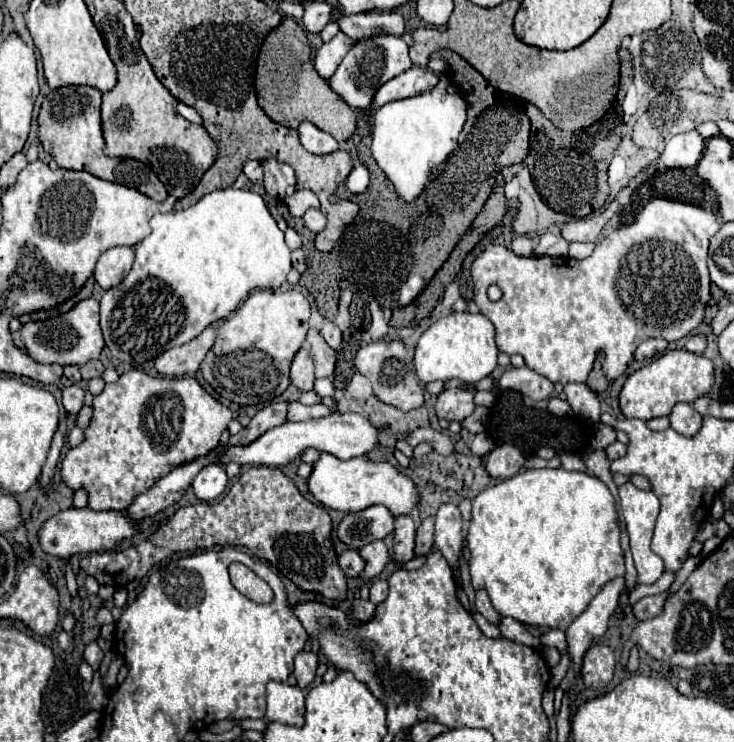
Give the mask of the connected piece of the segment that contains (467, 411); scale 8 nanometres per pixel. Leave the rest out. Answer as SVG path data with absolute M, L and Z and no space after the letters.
M449 388L437 396L435 412L439 418L445 418L449 422L453 420L463 422L467 416L473 414L473 410L475 410L475 404L473 404L473 394L469 390Z

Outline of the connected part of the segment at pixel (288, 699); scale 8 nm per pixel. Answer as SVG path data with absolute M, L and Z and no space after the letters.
M285 682L267 684L267 720L301 726L305 714L305 696L299 686Z

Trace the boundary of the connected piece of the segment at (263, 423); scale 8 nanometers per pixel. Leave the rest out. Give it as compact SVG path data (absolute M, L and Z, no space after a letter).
M287 402L265 406L263 410L259 410L253 416L253 420L239 434L229 436L227 442L221 442L221 448L225 448L225 446L247 446L247 444L251 444L261 434L265 434L269 428L283 424L285 422L285 414L287 414Z

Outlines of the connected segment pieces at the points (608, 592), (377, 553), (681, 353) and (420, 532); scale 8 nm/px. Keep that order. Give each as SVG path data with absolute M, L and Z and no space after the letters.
M625 578L609 580L601 588L601 592L589 602L585 612L565 632L567 634L567 646L569 646L567 650L569 650L571 658L573 658L577 676L579 676L579 670L581 670L581 658L583 658L585 650L591 646L591 642L595 638L605 634L609 618L615 612L619 594L623 590L625 590Z
M381 540L371 542L369 546L361 548L359 554L361 554L361 558L365 560L365 568L363 568L363 572L359 574L359 578L365 580L365 582L377 578L377 576L383 572L383 568L387 566L387 562L389 562L387 546L385 546L385 542L381 542Z
M673 350L663 354L659 360L633 372L619 394L619 408L625 418L651 420L659 416L669 416L677 402L693 402L707 394L713 384L713 364L705 356L691 354L687 350Z
M429 516L417 528L417 536L415 536L415 554L417 556L425 556L425 554L431 552L431 548L433 548L433 532L435 532L435 518Z

